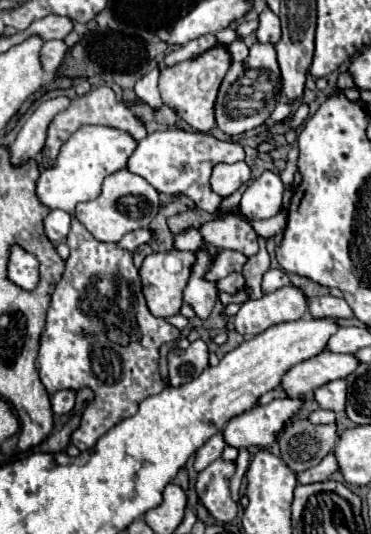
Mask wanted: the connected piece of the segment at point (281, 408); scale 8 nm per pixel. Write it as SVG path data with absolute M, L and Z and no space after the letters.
M282 398L272 400L264 406L254 406L252 410L234 416L226 428L222 430L224 442L234 448L248 448L248 446L270 446L278 432L284 428L284 422L292 418L298 408L302 406L300 400Z

